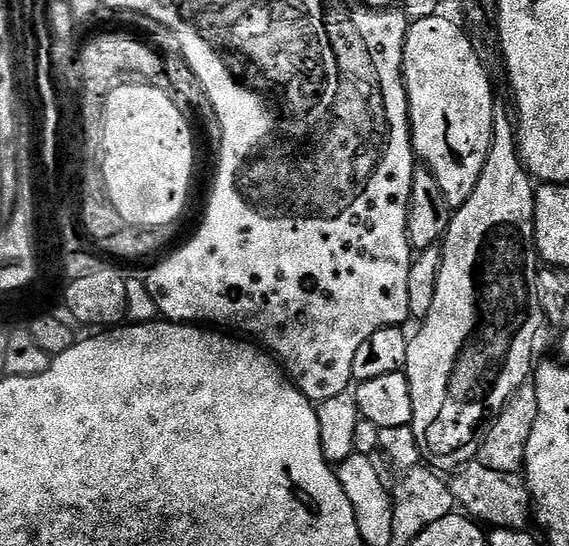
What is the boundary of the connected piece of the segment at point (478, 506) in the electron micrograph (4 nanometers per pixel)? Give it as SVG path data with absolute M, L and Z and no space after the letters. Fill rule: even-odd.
M477 459L455 470L451 477L447 482L449 490L453 493L455 504L467 516L492 529L529 528L528 521L530 525L534 517L534 502L532 492L528 490L525 478L520 473L490 471L490 467L482 467Z

